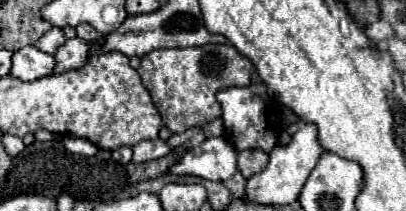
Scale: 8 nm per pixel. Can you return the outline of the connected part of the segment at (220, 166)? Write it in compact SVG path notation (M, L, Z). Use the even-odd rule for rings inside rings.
M207 138L171 166L169 172L225 182L237 172L237 152L229 146L229 142L225 142L225 138Z

